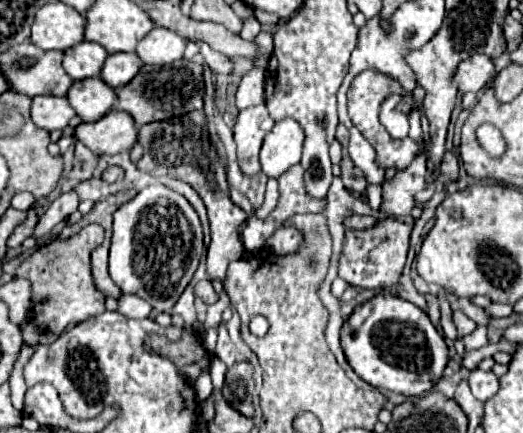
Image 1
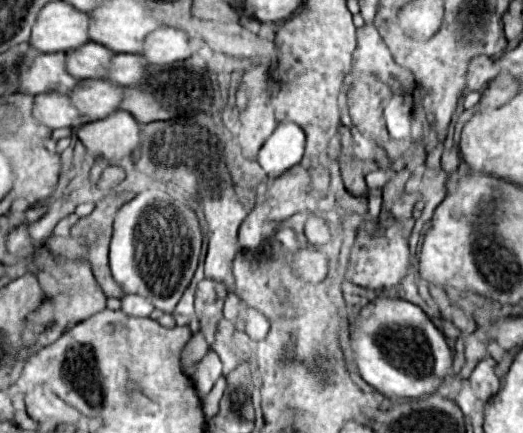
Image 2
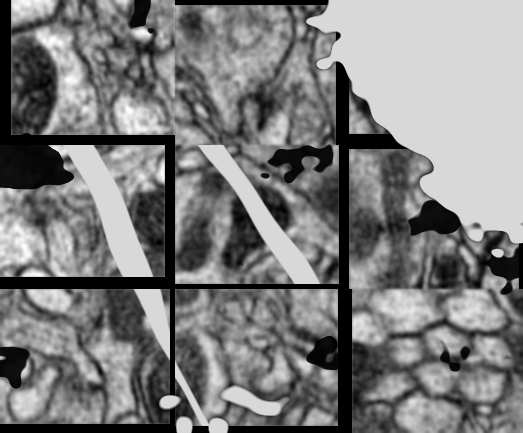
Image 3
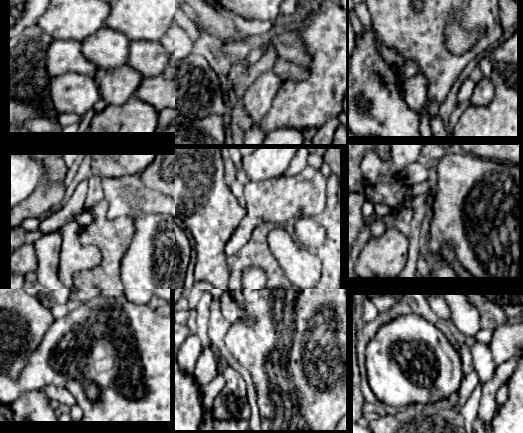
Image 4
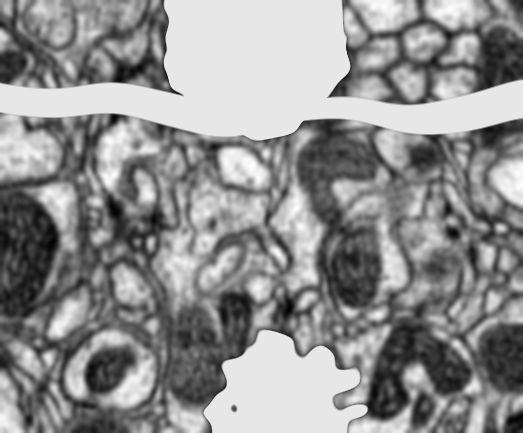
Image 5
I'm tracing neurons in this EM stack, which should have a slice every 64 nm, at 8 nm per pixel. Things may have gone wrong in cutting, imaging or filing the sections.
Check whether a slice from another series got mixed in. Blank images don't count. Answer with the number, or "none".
none

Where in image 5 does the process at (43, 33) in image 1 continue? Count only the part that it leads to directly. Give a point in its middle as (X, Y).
(455, 6)

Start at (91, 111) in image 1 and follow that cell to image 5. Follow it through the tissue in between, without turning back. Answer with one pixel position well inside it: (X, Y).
(409, 83)

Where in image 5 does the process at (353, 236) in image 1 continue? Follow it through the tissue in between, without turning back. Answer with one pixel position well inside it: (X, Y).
(131, 292)

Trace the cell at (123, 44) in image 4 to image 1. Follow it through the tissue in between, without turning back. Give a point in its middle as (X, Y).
(85, 61)

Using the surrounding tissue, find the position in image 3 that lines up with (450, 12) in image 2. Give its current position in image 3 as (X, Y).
(218, 26)

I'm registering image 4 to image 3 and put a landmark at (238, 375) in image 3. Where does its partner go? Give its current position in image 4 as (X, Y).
(112, 251)

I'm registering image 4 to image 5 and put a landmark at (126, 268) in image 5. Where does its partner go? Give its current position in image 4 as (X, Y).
(392, 238)

